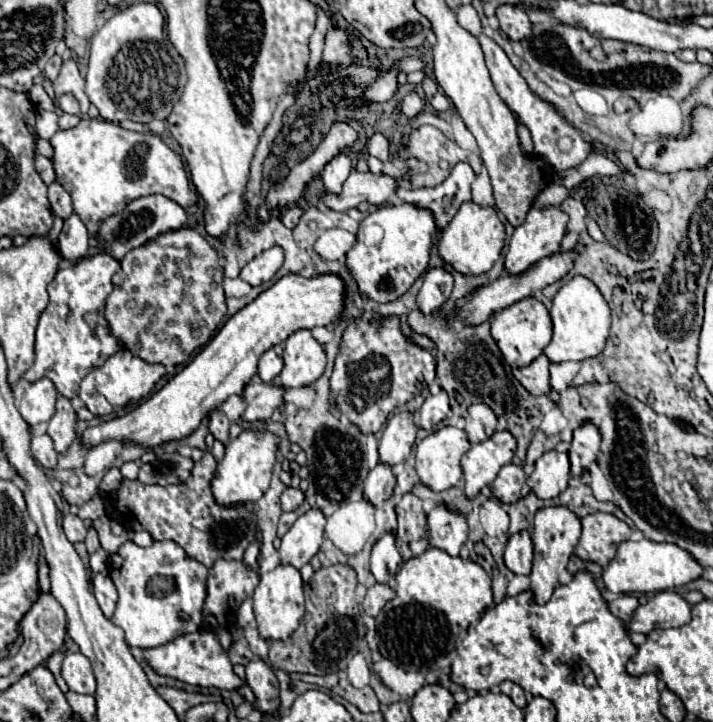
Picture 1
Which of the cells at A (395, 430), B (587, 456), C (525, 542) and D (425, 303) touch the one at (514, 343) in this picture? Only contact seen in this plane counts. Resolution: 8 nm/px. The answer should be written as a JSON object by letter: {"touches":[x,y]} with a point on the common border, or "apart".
{"A":"apart","B":"apart","C":"apart","D":"apart"}

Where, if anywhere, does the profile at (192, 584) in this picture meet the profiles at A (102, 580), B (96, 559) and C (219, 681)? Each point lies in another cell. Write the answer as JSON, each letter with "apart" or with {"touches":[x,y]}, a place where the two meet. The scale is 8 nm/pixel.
{"A":{"touches":[116,591]},"B":{"touches":[109,563]},"C":{"touches":[174,638]}}

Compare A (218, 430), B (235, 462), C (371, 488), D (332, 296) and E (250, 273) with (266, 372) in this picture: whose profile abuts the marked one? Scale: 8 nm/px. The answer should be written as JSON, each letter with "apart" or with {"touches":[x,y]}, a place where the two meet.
{"A":"apart","B":"apart","C":"apart","D":{"touches":[263,353]},"E":"apart"}

